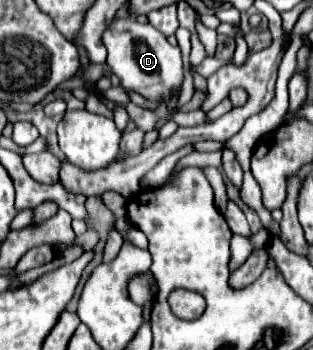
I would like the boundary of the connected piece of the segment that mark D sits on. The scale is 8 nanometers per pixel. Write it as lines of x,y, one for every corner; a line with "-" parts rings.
125,16
113,20
111,26
103,34
103,42
107,46
107,64
111,72
121,80
121,86
127,90
135,90
149,102
163,102
181,92
185,70
179,46
171,46
167,38
157,32
151,24
139,24
135,16

